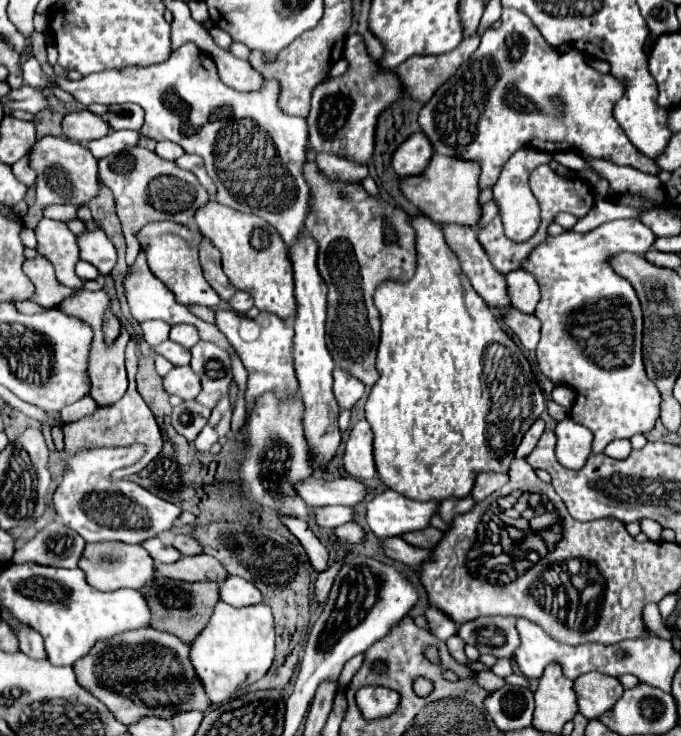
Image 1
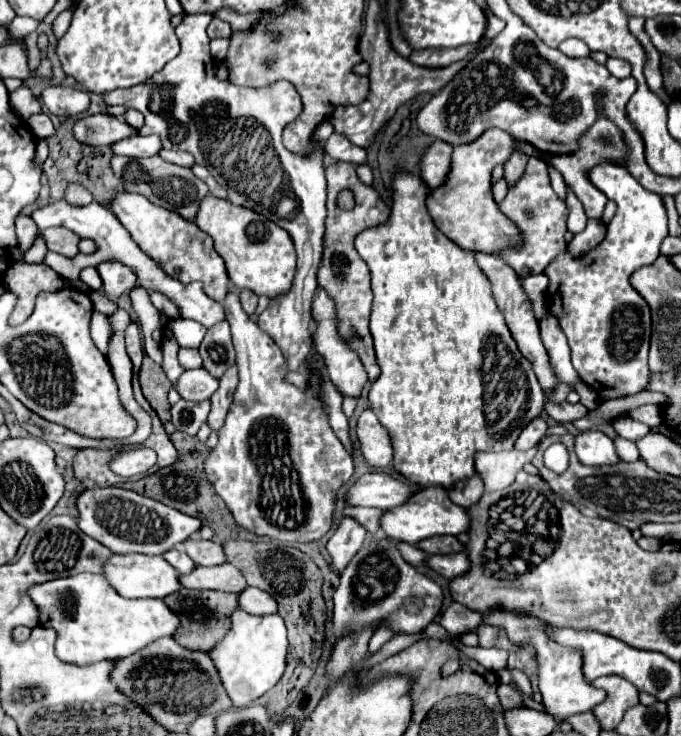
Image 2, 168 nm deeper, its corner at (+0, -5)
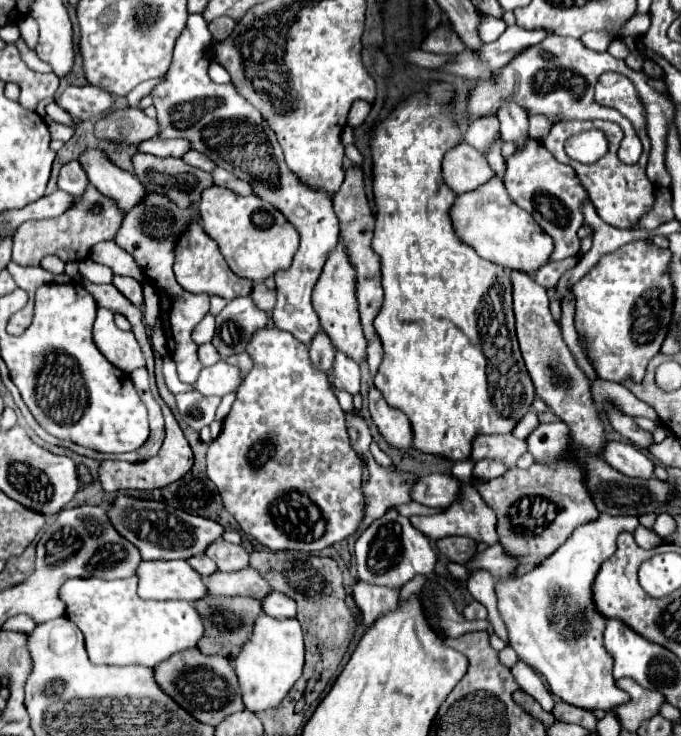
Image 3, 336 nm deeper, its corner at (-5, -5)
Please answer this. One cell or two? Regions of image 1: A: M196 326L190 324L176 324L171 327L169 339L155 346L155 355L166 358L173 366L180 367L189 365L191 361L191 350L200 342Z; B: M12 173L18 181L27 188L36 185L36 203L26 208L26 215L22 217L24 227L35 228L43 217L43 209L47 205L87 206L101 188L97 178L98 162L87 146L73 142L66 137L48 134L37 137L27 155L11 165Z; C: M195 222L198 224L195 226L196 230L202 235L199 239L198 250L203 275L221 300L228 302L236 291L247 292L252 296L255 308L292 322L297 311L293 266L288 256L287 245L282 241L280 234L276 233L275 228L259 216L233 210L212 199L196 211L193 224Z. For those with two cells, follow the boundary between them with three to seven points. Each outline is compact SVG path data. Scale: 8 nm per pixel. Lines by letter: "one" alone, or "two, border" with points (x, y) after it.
A: two, border (168, 339), (179, 343), (188, 350)
B: two, border (27, 154), (28, 165), (35, 172), (35, 183)
C: two, border (202, 238), (206, 238), (219, 251), (222, 271), (237, 290)

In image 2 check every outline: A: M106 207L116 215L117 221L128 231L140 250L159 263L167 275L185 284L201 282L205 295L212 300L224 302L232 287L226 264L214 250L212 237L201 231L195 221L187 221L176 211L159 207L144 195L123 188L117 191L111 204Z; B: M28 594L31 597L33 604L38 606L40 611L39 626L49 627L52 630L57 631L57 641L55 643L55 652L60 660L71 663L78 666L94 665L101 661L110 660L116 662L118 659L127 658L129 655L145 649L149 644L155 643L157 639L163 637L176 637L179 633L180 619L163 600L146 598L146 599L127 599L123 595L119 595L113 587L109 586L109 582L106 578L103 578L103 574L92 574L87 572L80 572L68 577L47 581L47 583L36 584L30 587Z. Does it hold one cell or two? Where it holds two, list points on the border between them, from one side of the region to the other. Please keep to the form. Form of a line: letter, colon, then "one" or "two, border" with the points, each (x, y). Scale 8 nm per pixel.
A: one
B: one

